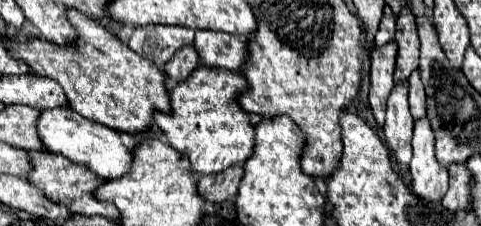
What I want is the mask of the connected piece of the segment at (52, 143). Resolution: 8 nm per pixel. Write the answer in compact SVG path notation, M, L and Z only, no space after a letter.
M55 107L55 109L39 111L37 133L41 137L41 143L49 151L63 155L63 157L67 157L69 161L73 161L77 165L89 167L99 177L111 179L111 177L121 177L121 173L129 171L131 151L121 143L117 131L109 129L105 125L99 125L95 121L85 119L79 113L71 111L69 107Z

